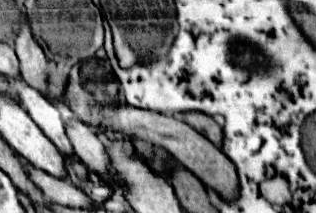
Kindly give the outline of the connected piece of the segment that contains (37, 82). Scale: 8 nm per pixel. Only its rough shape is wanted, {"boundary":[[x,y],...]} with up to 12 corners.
{"boundary":[[22,25],[16,37],[22,79],[44,95],[44,53]]}

